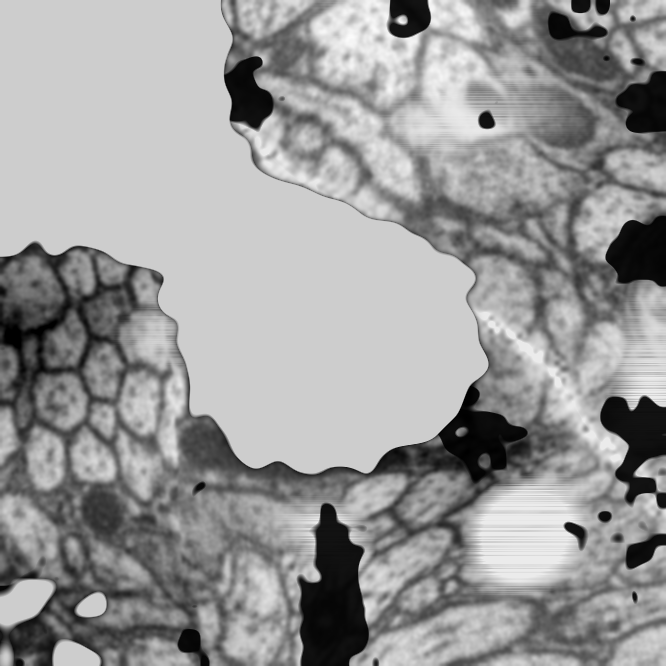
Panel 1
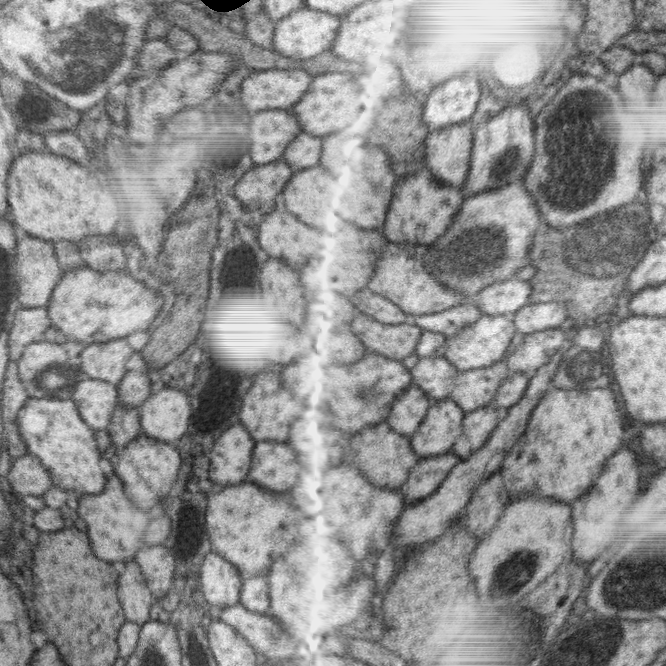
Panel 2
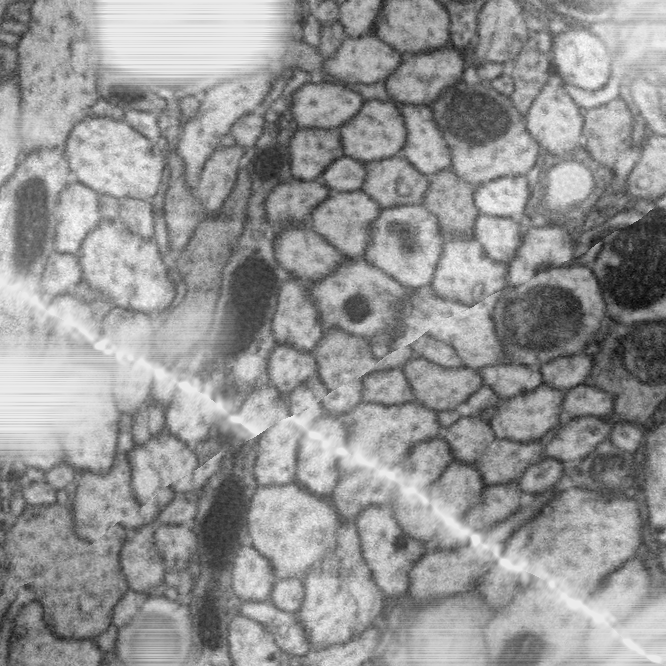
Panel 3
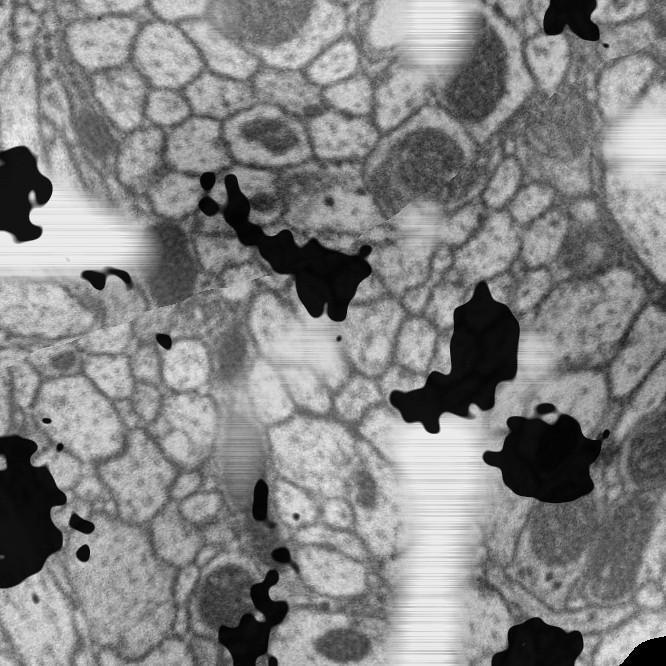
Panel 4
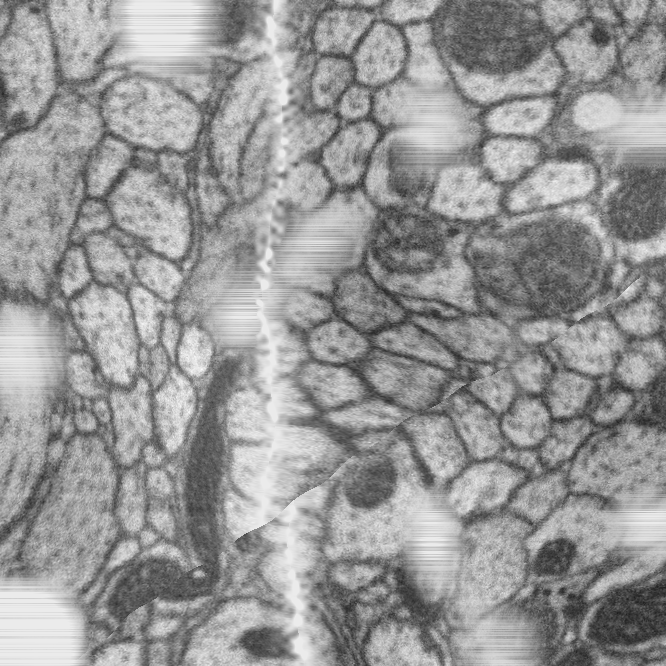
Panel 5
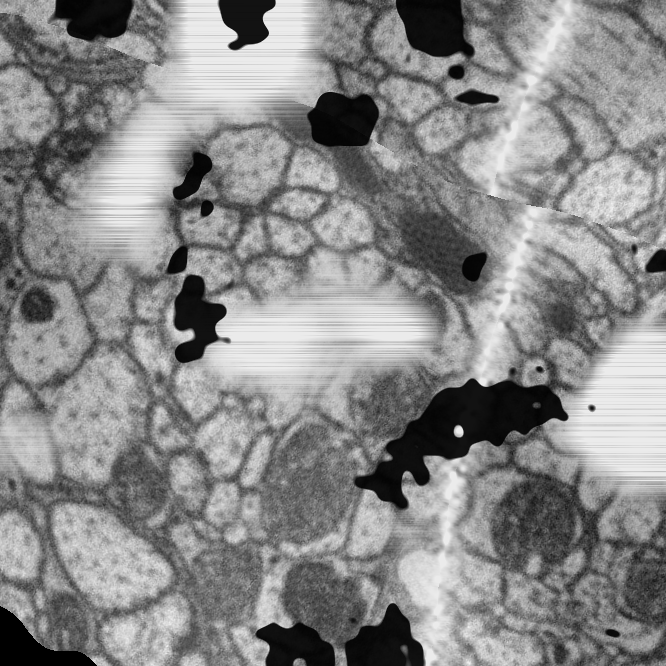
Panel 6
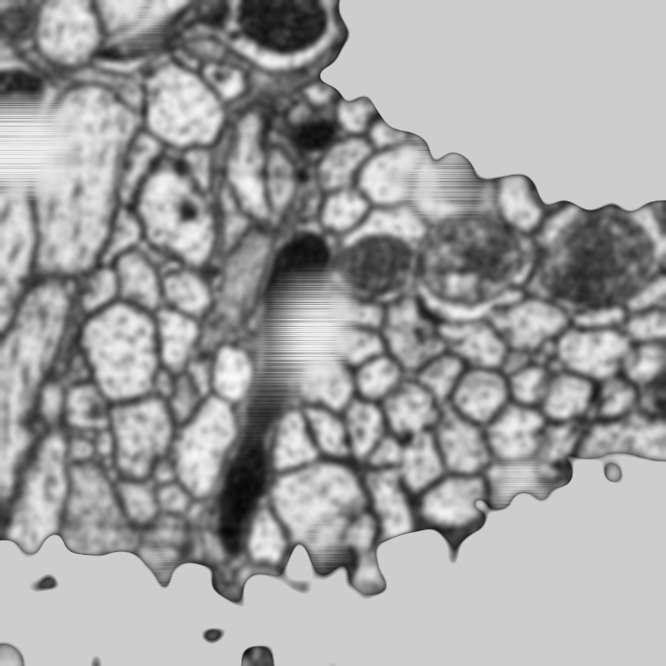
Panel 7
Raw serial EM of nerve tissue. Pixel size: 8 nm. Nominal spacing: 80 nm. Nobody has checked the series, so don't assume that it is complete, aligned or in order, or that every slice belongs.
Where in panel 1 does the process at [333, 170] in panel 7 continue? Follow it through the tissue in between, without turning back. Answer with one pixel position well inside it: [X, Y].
[141, 466]

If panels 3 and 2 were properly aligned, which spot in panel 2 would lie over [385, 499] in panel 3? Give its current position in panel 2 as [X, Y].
[348, 458]

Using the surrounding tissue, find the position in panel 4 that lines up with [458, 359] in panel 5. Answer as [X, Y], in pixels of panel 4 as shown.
[400, 295]

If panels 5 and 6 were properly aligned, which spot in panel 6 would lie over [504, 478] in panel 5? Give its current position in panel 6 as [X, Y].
[148, 278]

